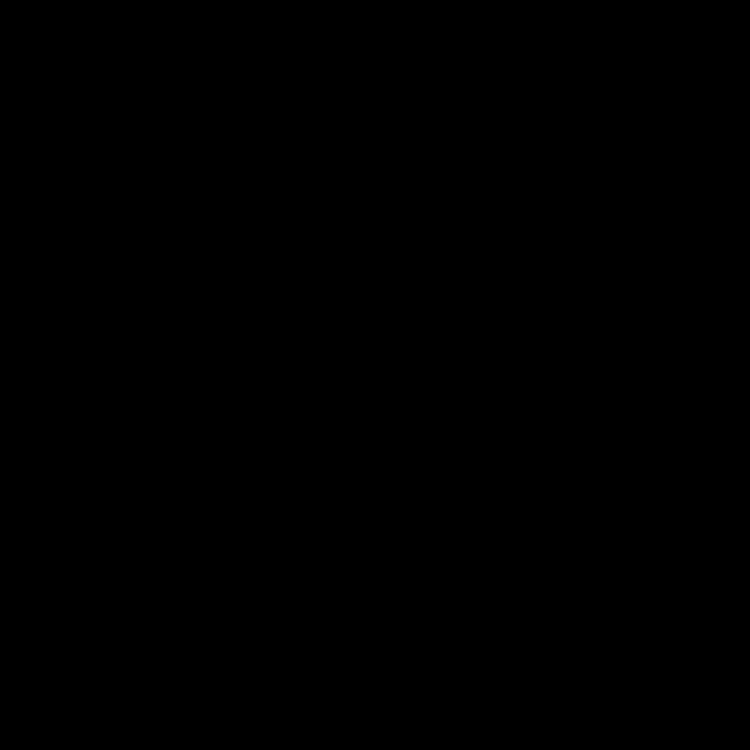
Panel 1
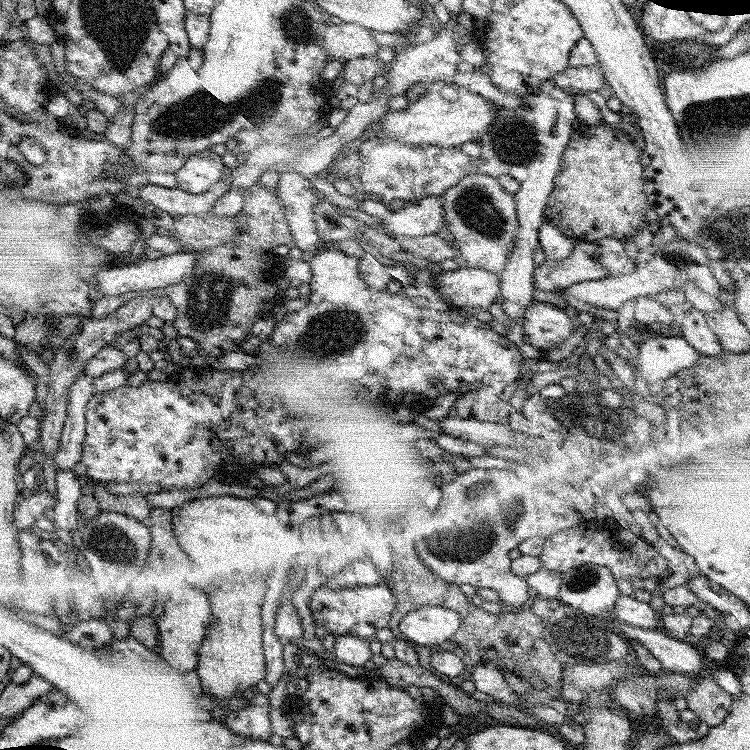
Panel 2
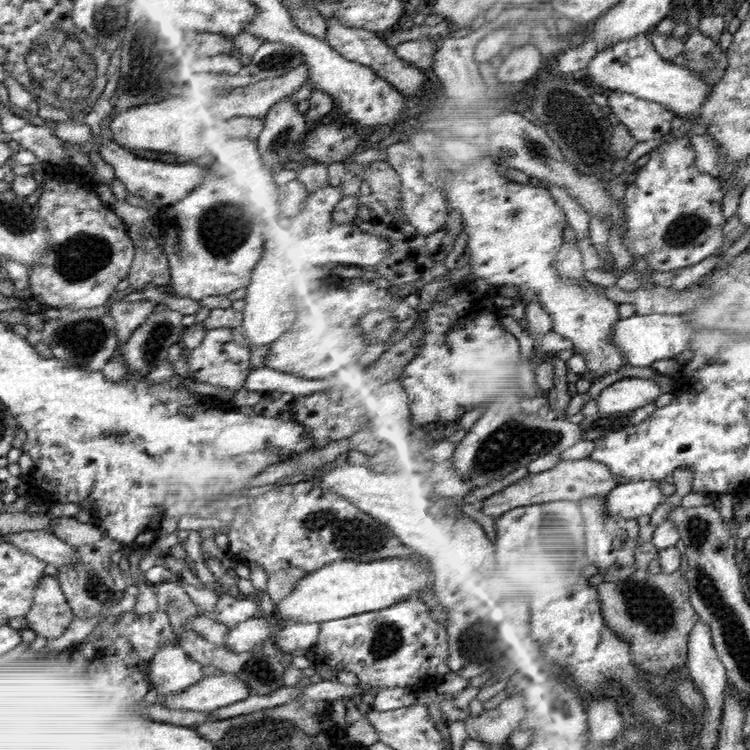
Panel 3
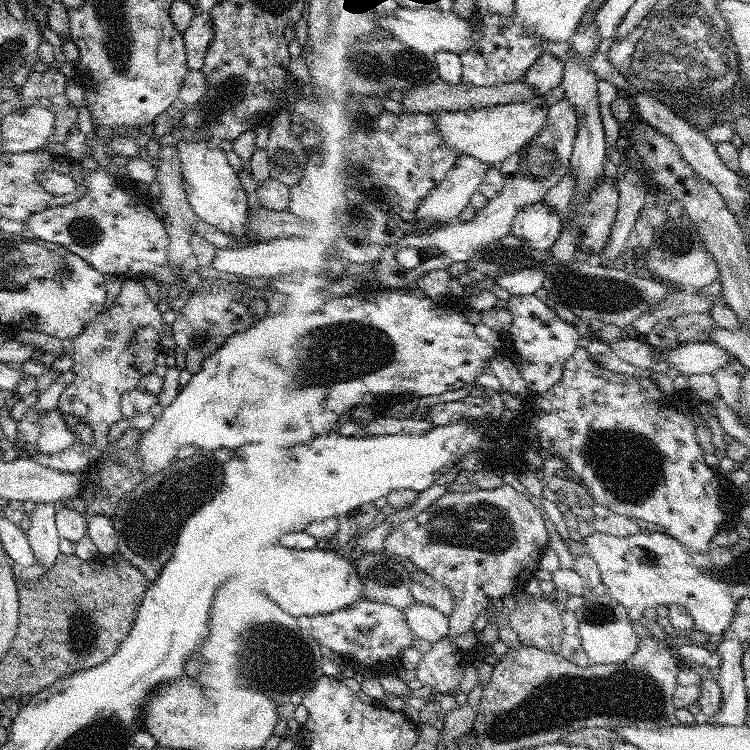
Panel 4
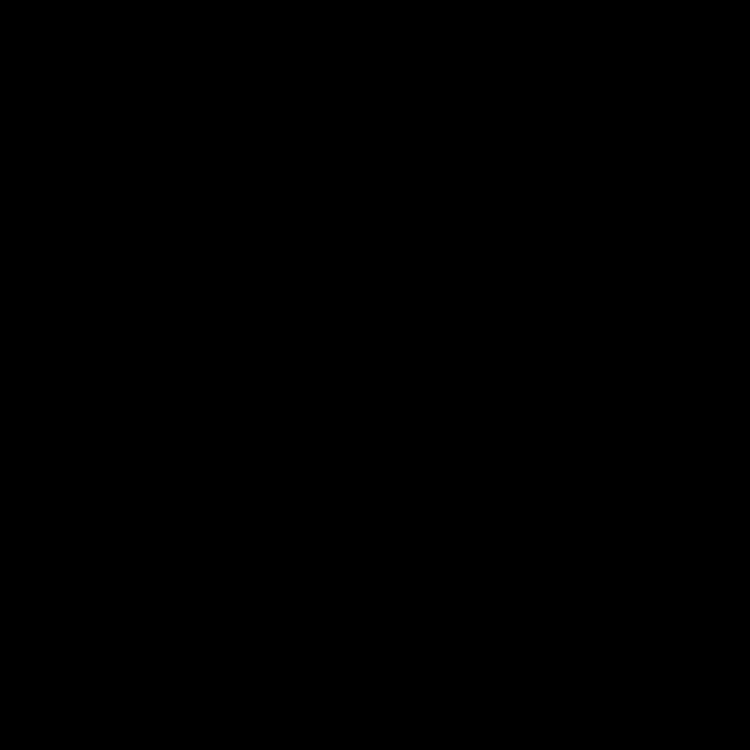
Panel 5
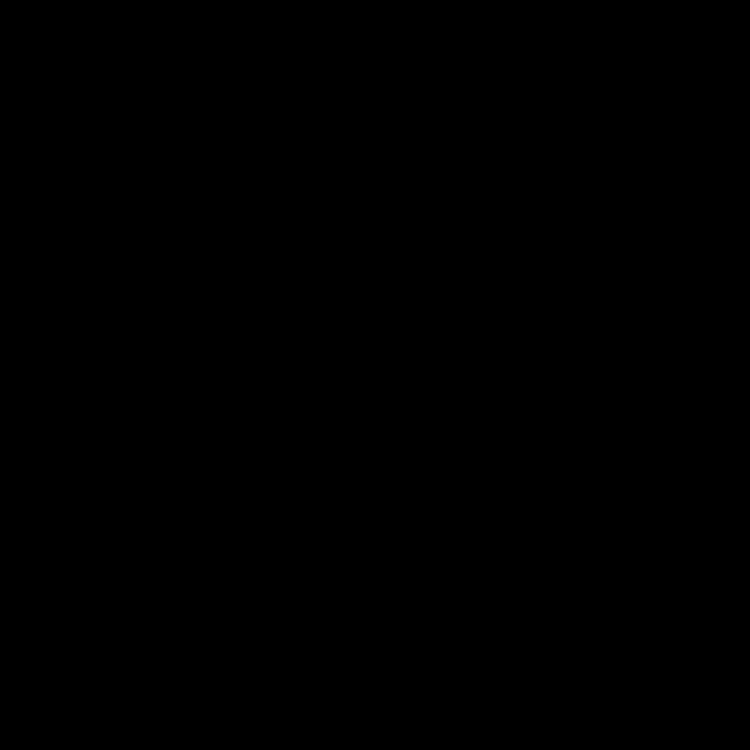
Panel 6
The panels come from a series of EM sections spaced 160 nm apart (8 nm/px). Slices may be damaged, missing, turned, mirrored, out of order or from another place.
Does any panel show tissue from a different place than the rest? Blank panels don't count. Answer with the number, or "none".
none

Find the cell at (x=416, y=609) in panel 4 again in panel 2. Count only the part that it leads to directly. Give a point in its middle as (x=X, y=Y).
(x=358, y=612)

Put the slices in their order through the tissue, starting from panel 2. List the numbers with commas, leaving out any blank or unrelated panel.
2, 4, 3

